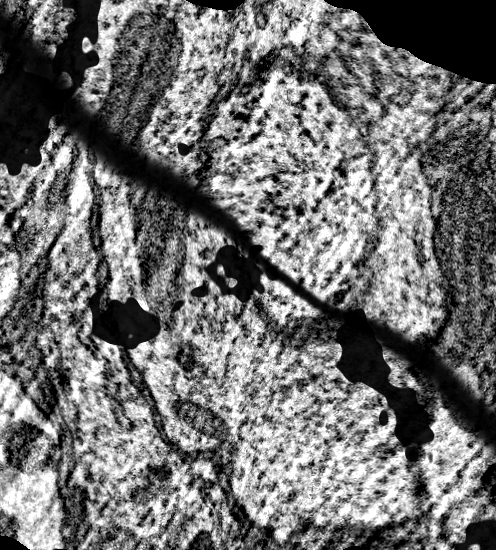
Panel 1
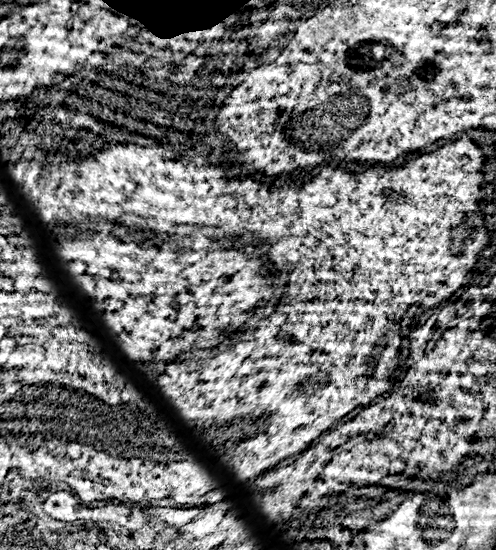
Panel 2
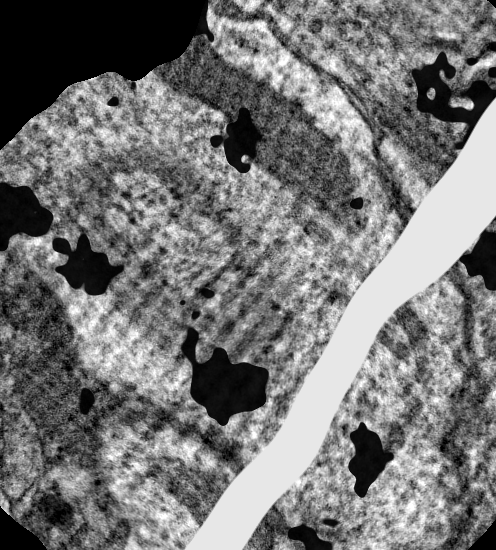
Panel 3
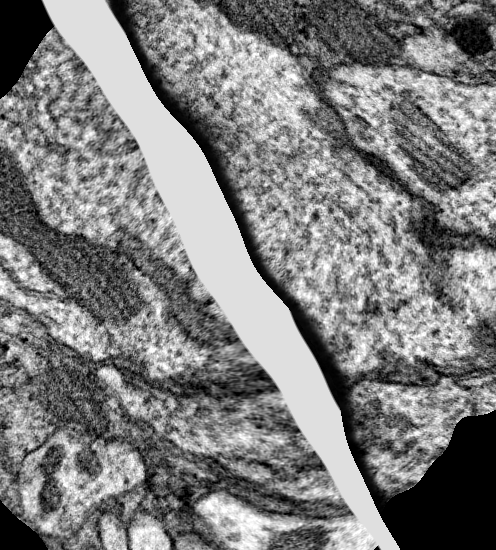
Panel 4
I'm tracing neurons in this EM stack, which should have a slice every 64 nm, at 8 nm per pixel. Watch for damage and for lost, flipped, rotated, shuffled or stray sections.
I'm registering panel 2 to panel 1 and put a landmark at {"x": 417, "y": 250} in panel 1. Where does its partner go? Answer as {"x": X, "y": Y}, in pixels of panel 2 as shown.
{"x": 156, "y": 164}

